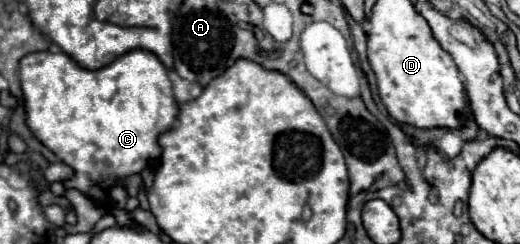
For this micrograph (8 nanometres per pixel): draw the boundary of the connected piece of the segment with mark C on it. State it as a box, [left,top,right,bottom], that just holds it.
[19,50,177,208]

